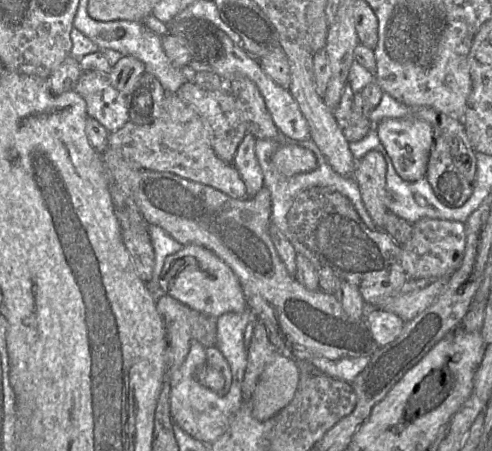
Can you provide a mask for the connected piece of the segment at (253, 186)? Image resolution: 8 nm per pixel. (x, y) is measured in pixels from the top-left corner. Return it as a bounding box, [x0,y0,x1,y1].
[233,133,264,198]

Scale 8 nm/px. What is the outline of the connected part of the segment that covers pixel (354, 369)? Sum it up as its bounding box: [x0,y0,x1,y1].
[311,356,371,384]

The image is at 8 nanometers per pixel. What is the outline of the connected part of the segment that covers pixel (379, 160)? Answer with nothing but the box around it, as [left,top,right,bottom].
[354,150,388,229]

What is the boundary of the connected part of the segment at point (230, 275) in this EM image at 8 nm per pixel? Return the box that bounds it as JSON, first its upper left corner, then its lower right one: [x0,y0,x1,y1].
[158,244,249,319]

